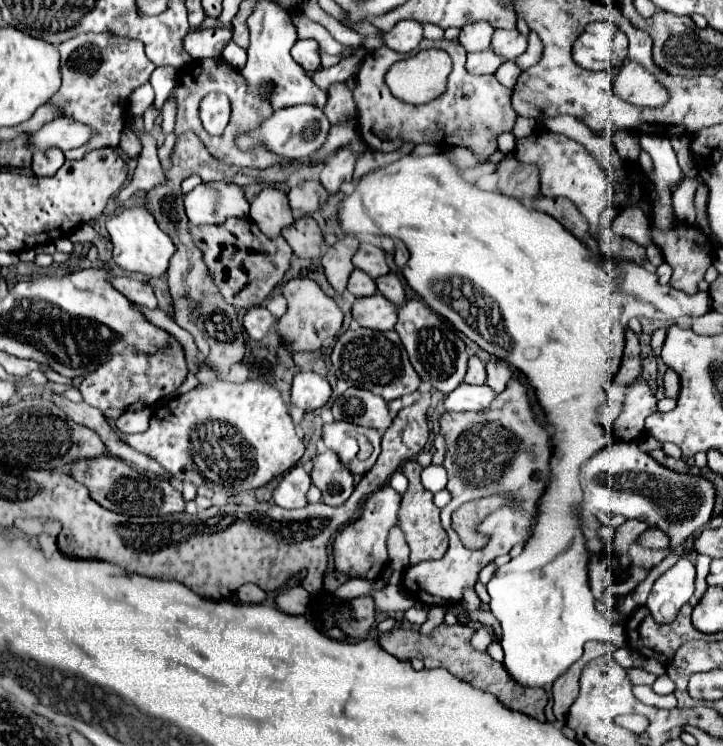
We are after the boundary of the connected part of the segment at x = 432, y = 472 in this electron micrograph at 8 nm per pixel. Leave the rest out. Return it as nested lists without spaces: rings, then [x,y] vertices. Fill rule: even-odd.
[[[429,465],[427,469],[421,471],[421,483],[425,485],[425,489],[441,491],[445,487],[445,483],[447,483],[445,469],[443,467],[437,467],[437,465]]]

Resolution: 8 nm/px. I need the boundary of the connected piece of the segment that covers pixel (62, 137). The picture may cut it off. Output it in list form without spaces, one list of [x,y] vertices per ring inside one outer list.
[[[59,117],[51,123],[47,123],[41,131],[37,131],[35,135],[31,135],[31,149],[47,149],[47,147],[59,147],[61,151],[67,149],[75,149],[85,145],[91,137],[95,135],[95,131],[89,125],[83,125],[71,117]]]

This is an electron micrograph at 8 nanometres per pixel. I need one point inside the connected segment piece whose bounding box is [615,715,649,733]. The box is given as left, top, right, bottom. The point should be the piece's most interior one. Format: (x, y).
(626, 721)

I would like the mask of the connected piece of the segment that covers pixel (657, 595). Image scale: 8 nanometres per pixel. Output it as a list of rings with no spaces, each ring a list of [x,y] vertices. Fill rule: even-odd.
[[[681,557],[675,567],[663,573],[647,599],[647,609],[659,623],[675,621],[679,609],[691,599],[695,591],[695,567],[687,557]]]

